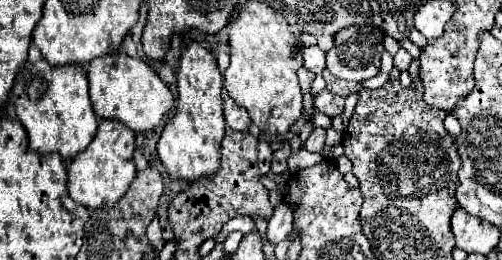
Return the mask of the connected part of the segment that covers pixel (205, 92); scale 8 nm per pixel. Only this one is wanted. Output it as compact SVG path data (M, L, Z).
M191 42L179 60L177 72L177 102L175 114L165 124L161 138L157 142L157 154L167 168L167 172L185 182L193 182L201 176L213 174L219 162L219 146L225 132L223 120L223 76L217 68L213 54L199 42Z

